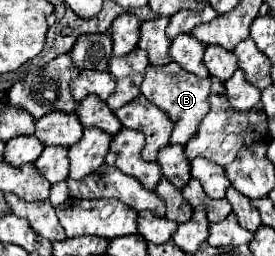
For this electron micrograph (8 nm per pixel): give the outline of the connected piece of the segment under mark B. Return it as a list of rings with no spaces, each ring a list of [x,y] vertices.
[[[168,63],[164,67],[150,65],[146,69],[146,79],[142,83],[142,95],[146,99],[150,99],[154,105],[162,107],[170,115],[170,119],[174,121],[174,131],[172,131],[170,143],[186,145],[188,139],[192,139],[192,135],[198,131],[200,119],[208,113],[208,107],[210,107],[210,103],[208,103],[210,77],[198,79],[196,75],[190,75],[188,71],[178,67],[178,63]]]

